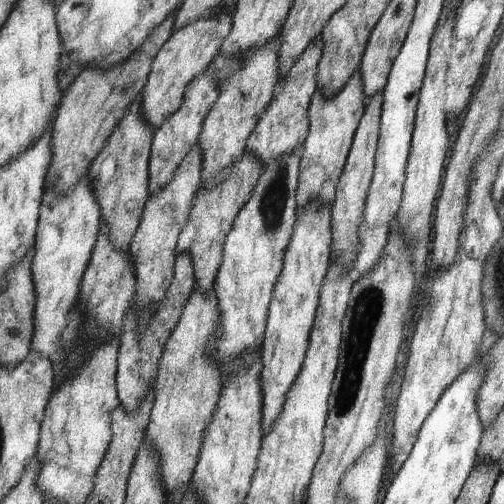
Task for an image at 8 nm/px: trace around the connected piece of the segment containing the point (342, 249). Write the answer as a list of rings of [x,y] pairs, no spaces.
[[[377,92],[377,96],[371,96],[369,102],[364,106],[363,114],[357,123],[345,164],[337,180],[334,199],[329,212],[329,228],[331,229],[331,244],[329,244],[329,265],[341,264],[341,268],[347,274],[353,273],[353,260],[357,256],[357,230],[363,218],[363,208],[365,208],[365,196],[369,190],[371,182],[374,154],[378,139],[378,126],[381,114],[382,92]]]

